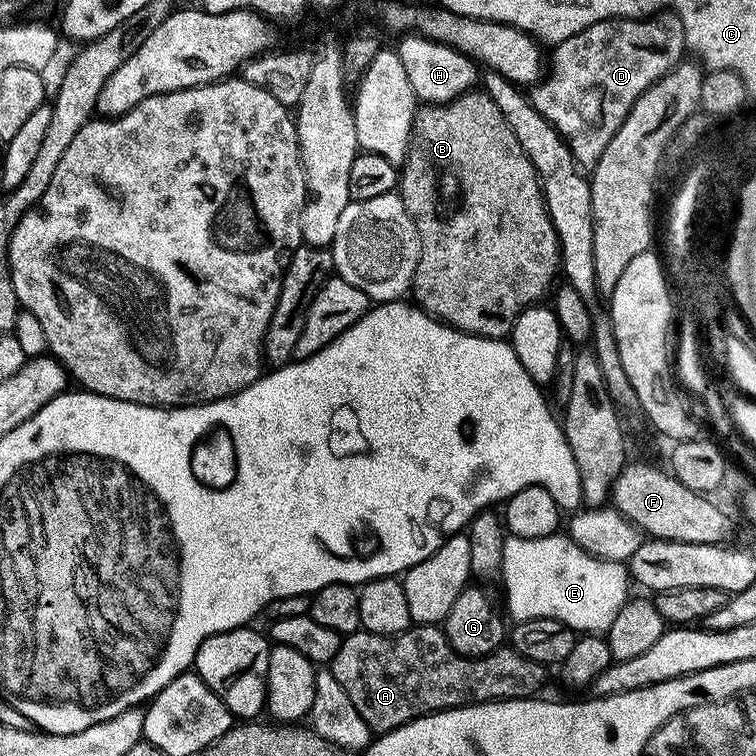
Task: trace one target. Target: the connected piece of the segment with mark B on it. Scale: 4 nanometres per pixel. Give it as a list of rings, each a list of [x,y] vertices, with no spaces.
[[[473,90],[464,96],[459,96],[450,104],[424,106],[417,111],[416,121],[412,123],[412,145],[408,151],[408,158],[402,165],[398,192],[403,196],[406,210],[410,218],[414,218],[420,235],[420,261],[412,283],[411,295],[416,296],[415,303],[423,308],[432,319],[473,336],[484,336],[487,340],[507,341],[512,335],[512,329],[515,328],[518,317],[528,308],[537,307],[541,302],[547,301],[544,299],[547,296],[549,299],[550,293],[557,287],[556,276],[558,280],[562,272],[560,239],[548,213],[544,192],[540,188],[540,179],[526,150],[522,150],[522,142],[518,142],[514,130],[510,130],[510,122],[506,122],[502,110],[498,110],[498,106],[488,97],[487,92]]]

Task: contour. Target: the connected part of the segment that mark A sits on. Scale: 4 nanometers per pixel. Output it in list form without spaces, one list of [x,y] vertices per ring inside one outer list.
[[[413,626],[400,636],[379,636],[363,630],[355,632],[353,636],[345,636],[344,644],[338,650],[338,658],[334,658],[330,671],[334,674],[336,683],[342,686],[344,695],[350,698],[350,702],[354,702],[354,710],[358,710],[358,714],[362,714],[366,726],[370,726],[373,733],[383,734],[398,730],[415,720],[421,720],[423,716],[433,716],[435,712],[447,712],[449,708],[472,708],[475,704],[503,704],[506,700],[530,700],[539,697],[543,693],[540,691],[544,688],[546,668],[545,665],[538,662],[530,662],[530,658],[522,658],[522,654],[518,654],[510,646],[499,648],[494,654],[490,654],[481,660],[471,660],[469,656],[463,656],[453,650],[443,627]]]

